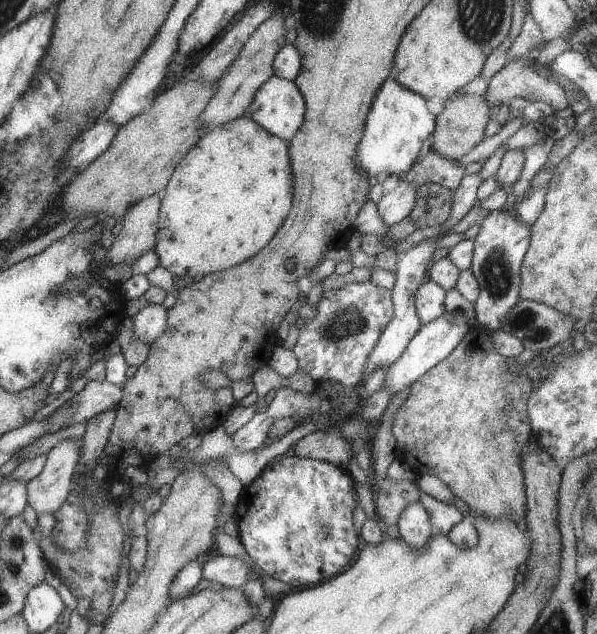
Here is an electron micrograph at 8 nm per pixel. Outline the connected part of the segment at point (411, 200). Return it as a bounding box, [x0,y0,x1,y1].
[376,181,419,227]

